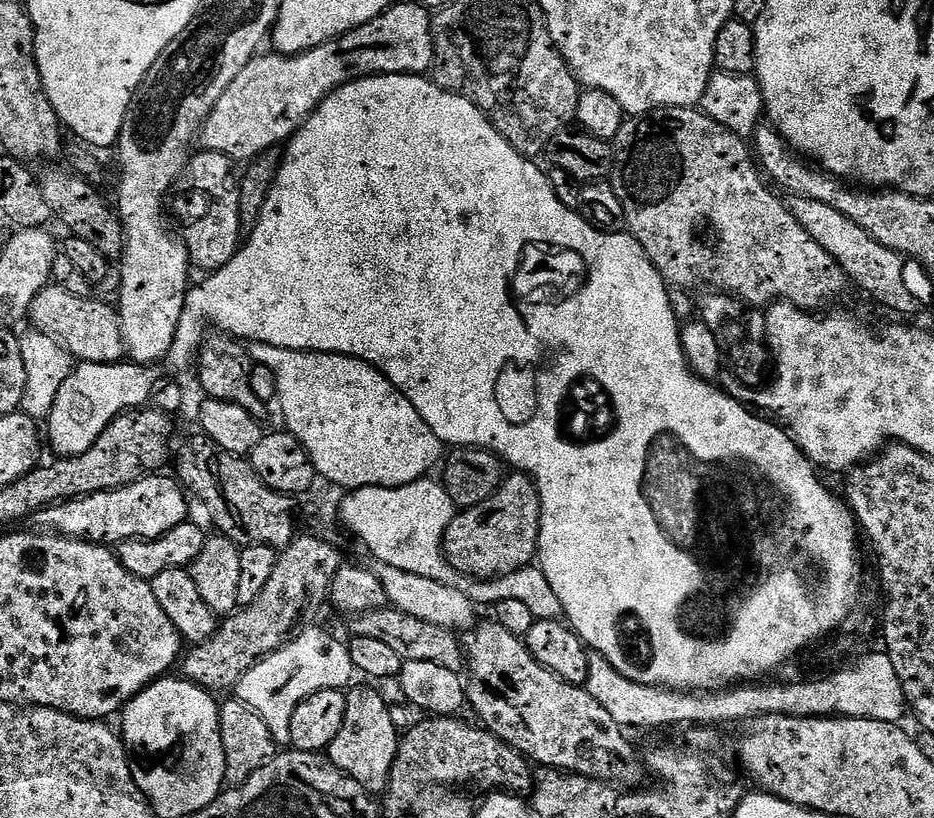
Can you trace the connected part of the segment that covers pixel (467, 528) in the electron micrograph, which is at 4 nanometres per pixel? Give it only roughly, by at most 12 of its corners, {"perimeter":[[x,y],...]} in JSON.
{"perimeter":[[522,472],[444,531],[444,557],[537,559],[540,495]]}

